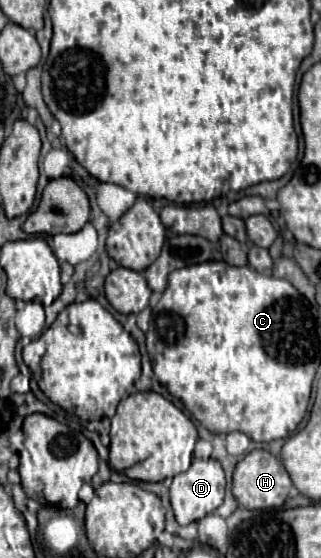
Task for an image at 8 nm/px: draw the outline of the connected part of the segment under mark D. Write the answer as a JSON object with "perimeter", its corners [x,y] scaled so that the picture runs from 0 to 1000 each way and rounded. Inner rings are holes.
{"perimeter":[[[604,823],[592,841],[548,851],[530,869],[530,901],[542,912],[542,927],[561,941],[586,941],[598,934],[617,934],[660,916],[673,916],[692,905],[704,880],[704,855],[692,844],[692,833],[673,823]]]}

